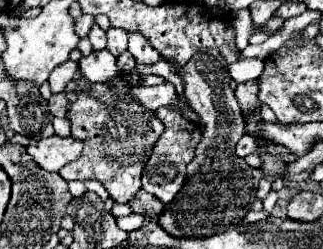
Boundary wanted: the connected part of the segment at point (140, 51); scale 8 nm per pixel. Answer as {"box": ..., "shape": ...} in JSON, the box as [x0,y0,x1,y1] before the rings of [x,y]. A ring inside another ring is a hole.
{"box":[128,34,160,64],"shape":[[[130,34],[128,50],[136,58],[136,62],[142,62],[142,64],[154,64],[160,60],[160,54],[156,54],[156,50],[152,50],[152,44],[148,40],[144,40],[142,34]]]}

